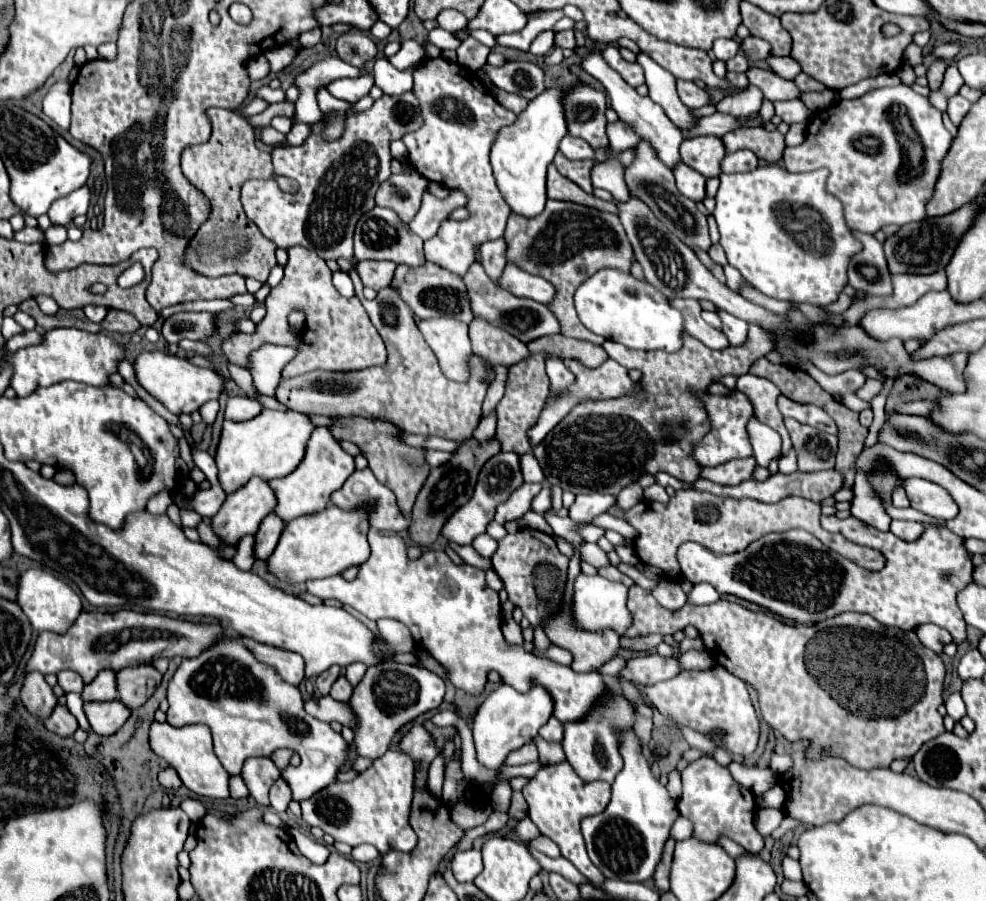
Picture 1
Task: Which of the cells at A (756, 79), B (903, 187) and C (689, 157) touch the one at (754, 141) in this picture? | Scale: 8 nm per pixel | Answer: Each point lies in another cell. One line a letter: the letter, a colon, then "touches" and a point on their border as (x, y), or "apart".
A: apart
B: touches (782, 154)
C: touches (724, 144)

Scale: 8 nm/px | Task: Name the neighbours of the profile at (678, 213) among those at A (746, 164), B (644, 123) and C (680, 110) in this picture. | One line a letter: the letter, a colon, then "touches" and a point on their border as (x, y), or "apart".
A: apart
B: touches (657, 154)
C: apart

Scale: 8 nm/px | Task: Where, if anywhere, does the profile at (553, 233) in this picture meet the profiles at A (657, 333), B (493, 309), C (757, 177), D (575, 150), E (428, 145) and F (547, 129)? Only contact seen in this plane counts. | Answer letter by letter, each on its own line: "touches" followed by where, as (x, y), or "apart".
A: touches (577, 289)
B: touches (557, 319)
C: apart
D: apart
E: touches (506, 224)
F: touches (532, 216)

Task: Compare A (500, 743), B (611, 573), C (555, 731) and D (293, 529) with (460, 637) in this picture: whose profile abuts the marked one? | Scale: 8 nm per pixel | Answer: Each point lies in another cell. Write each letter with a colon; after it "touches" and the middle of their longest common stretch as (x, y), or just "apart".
A: touches (531, 688)
B: apart
C: touches (557, 719)
D: touches (368, 547)

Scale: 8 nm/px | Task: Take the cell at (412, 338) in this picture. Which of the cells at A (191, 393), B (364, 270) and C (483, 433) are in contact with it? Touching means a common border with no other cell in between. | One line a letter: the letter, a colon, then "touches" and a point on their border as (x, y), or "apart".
A: apart
B: touches (384, 286)
C: touches (475, 427)

